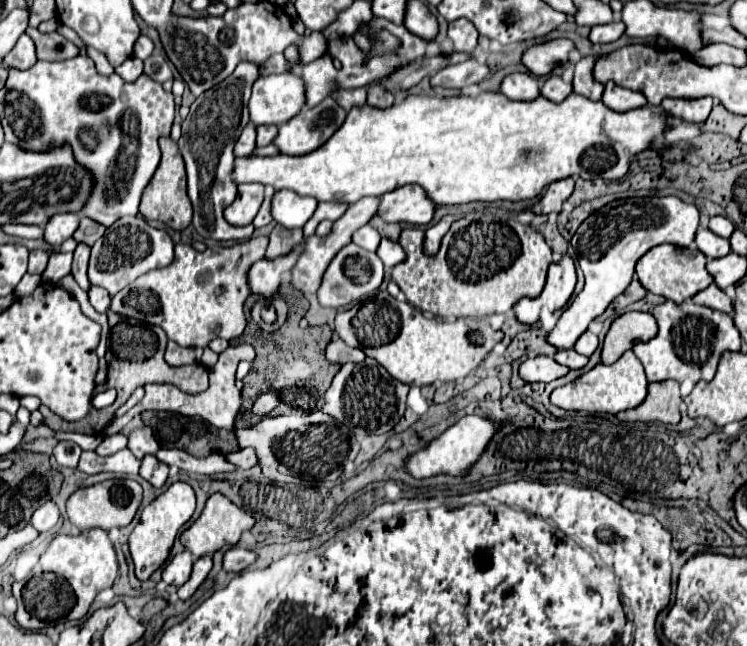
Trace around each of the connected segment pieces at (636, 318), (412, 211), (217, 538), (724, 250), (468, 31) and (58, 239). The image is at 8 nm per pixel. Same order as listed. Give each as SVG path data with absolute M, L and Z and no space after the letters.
M630 311L614 319L610 325L610 331L604 337L602 343L602 363L612 365L626 349L632 349L634 343L652 339L656 335L656 321L652 313L642 311Z
M404 185L380 197L378 215L388 223L412 223L426 225L434 217L436 203L420 185Z
M214 493L206 501L202 515L180 535L180 541L194 555L194 559L200 559L202 555L214 553L214 551L218 551L224 545L236 545L238 539L240 539L240 535L242 535L242 531L252 529L252 525L254 525L254 517L252 515L248 515L240 507L236 507L222 493Z
M700 229L696 233L696 247L706 255L706 257L724 257L730 253L730 243L728 239L718 237L710 229Z
M456 19L448 25L448 37L452 41L453 52L451 62L453 64L464 62L472 55L476 43L478 43L478 31L468 19Z
M58 213L52 215L44 227L44 239L54 245L60 247L66 239L72 237L72 233L78 229L78 213Z

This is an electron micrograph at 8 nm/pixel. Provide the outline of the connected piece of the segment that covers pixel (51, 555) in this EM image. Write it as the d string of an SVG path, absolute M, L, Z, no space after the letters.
M90 529L82 531L80 535L56 535L52 543L48 545L46 553L40 557L38 565L32 571L32 579L24 585L22 589L22 599L24 607L30 615L34 615L40 621L70 621L70 619L80 619L88 613L94 597L106 589L112 587L114 579L118 575L118 563L116 563L116 551L114 545L108 539L108 533L102 529Z

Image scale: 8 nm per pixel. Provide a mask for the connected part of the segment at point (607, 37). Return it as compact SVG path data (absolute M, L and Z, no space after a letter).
M612 21L608 25L596 25L590 29L588 39L592 43L612 43L624 33L624 23L622 21Z

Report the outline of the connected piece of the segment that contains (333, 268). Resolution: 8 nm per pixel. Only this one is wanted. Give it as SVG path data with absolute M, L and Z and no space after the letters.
M348 243L346 247L342 247L334 259L328 263L324 275L322 275L322 283L318 289L318 303L322 307L332 307L332 309L340 309L344 305L350 305L354 301L360 301L368 295L374 295L378 291L378 287L384 281L384 267L382 261L376 253L368 253L362 251L360 247L354 247L354 243Z

